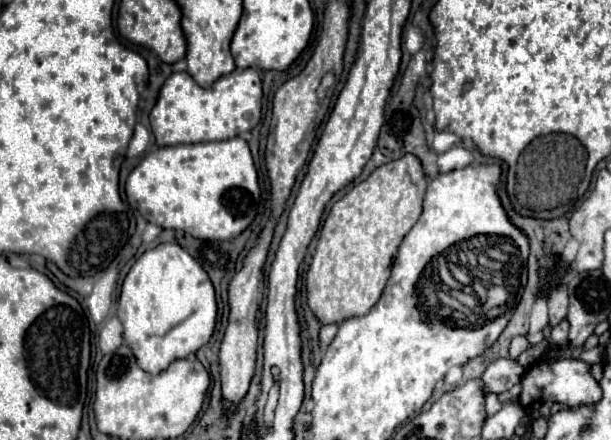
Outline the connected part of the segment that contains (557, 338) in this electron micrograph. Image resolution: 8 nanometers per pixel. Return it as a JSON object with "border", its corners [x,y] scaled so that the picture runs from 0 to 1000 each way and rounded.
{"border":[[[921,730],[921,734],[915,734],[915,743],[908,743],[902,752],[902,775],[908,784],[928,784],[928,757],[931,757],[931,734]]]}

